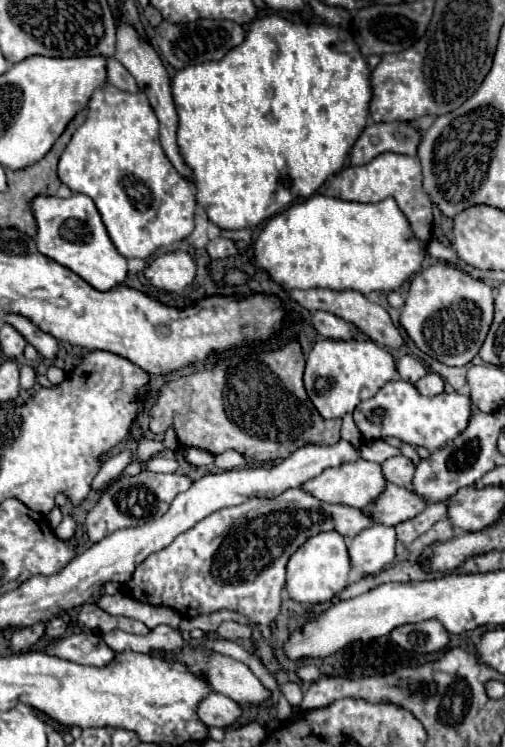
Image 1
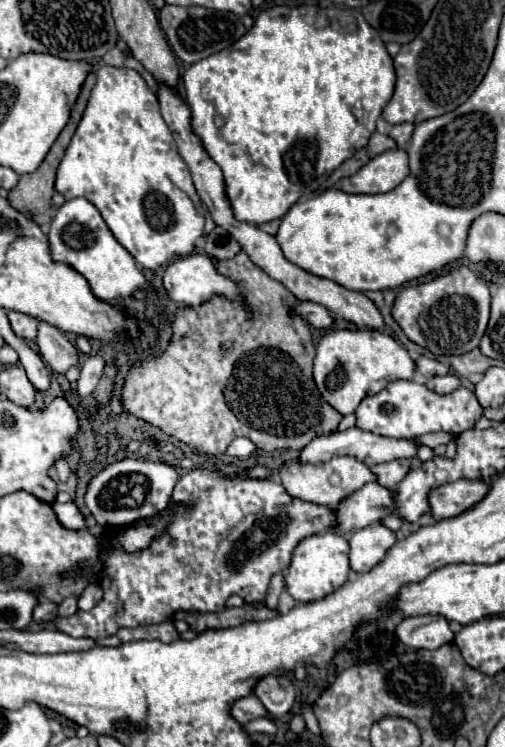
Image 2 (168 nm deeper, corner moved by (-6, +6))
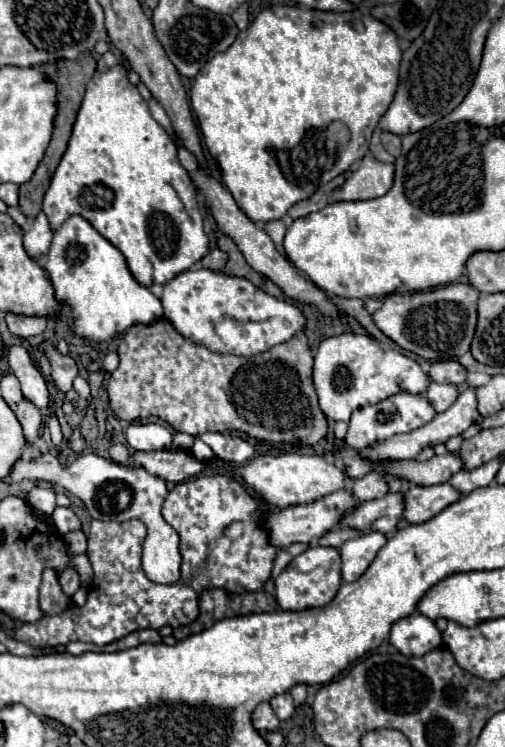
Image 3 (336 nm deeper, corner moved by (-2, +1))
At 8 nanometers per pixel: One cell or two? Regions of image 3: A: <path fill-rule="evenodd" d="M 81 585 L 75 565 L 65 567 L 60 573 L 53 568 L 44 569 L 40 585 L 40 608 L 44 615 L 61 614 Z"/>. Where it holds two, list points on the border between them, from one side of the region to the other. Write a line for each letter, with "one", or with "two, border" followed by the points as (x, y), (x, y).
A: two, border (59, 573), (57, 575), (60, 588), (71, 598)

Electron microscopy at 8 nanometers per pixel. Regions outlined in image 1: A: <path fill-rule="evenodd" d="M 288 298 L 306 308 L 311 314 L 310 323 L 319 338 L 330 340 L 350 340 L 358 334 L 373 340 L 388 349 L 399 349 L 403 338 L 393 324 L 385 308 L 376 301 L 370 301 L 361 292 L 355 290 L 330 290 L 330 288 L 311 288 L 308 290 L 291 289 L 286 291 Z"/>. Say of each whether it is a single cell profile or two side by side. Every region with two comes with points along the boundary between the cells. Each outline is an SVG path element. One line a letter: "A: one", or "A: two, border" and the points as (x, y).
A: two, border (311, 313), (316, 310), (333, 313), (352, 323), (357, 334)

